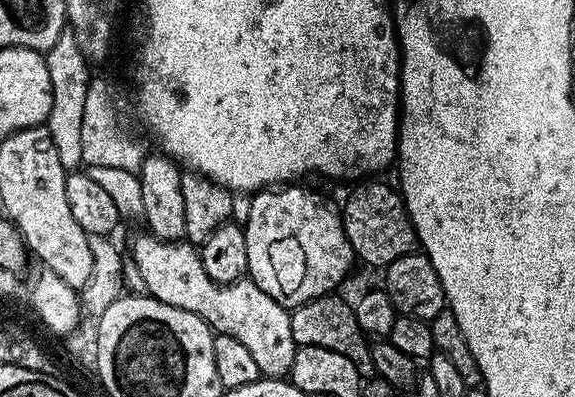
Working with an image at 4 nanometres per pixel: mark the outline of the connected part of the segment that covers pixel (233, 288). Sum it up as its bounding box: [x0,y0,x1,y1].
[132,232,298,379]

